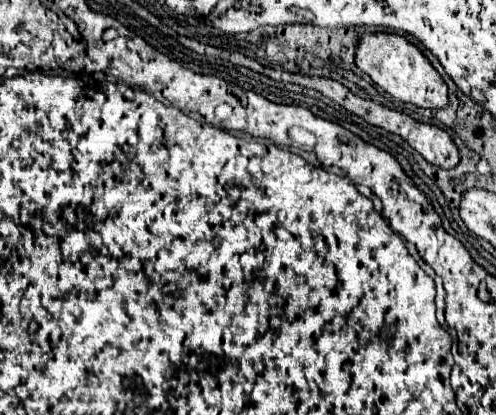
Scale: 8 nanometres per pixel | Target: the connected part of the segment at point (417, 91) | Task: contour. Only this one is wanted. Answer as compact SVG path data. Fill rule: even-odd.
M364 34L356 42L354 64L364 70L380 88L400 102L410 102L420 108L442 108L448 100L448 88L430 60L404 36L398 34Z

